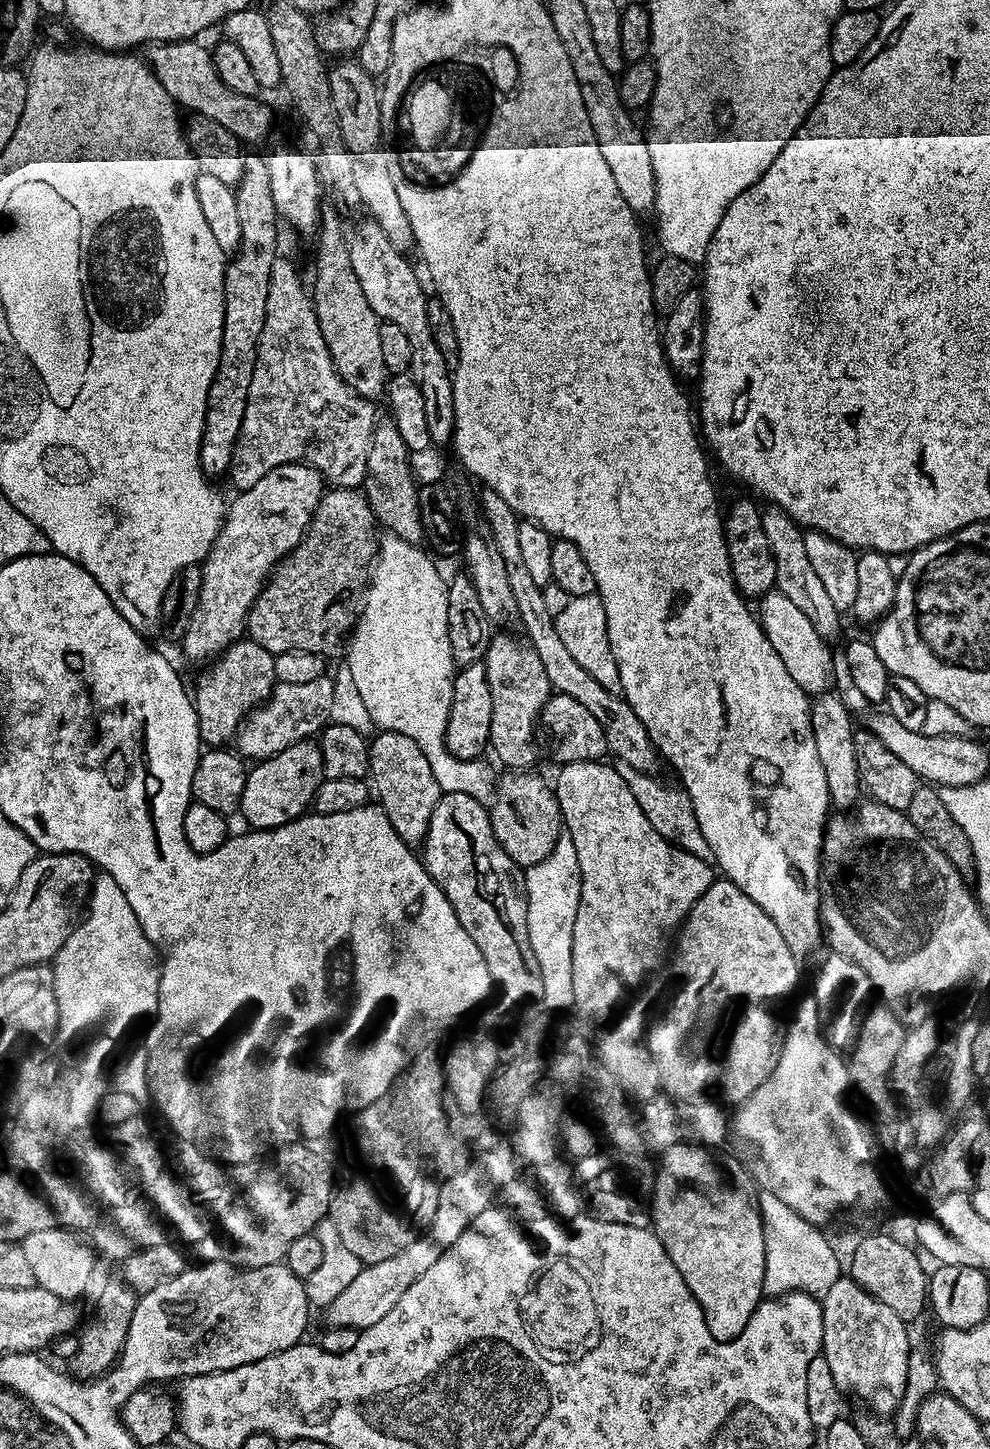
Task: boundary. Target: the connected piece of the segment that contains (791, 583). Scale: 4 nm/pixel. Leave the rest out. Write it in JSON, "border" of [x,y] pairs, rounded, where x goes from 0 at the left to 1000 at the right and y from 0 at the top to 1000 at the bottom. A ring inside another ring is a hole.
{"border":[[[783,349],[773,350],[768,357],[770,366],[774,366],[774,372],[778,374],[779,381],[782,382],[783,408],[794,410],[794,413],[798,413],[798,415],[802,415],[802,418],[806,418],[806,421],[810,421],[810,424],[818,427],[822,435],[826,435],[831,442],[843,442],[843,439],[848,436],[851,424],[842,418],[842,415],[834,410],[834,406],[830,405],[830,402],[826,400],[826,396],[822,394],[822,391],[814,382],[813,365],[799,359],[790,351]]]}

